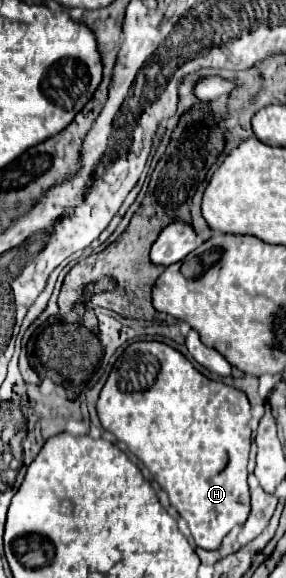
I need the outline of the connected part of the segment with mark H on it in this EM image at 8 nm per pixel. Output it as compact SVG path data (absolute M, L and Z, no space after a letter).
M139 341L139 343L131 343L123 355L117 359L117 363L113 365L113 371L99 395L99 401L97 401L97 413L99 413L99 419L101 419L101 425L105 427L105 431L113 433L117 437L117 441L123 441L129 451L133 455L137 455L143 465L151 471L153 479L161 485L161 489L169 495L169 501L171 505L179 511L179 515L187 521L189 529L191 529L191 535L193 535L193 541L197 547L201 549L217 549L221 547L221 541L223 537L235 527L235 525L243 525L249 517L249 511L251 511L251 503L249 503L249 485L247 482L249 472L247 465L249 461L249 452L251 446L251 429L249 429L249 419L251 419L251 407L249 407L249 401L245 397L243 391L239 389L233 389L233 387L227 387L223 383L215 383L215 381L209 381L205 375L201 375L189 359L185 359L179 351L175 351L173 347L165 345L165 343L157 343L157 341Z

